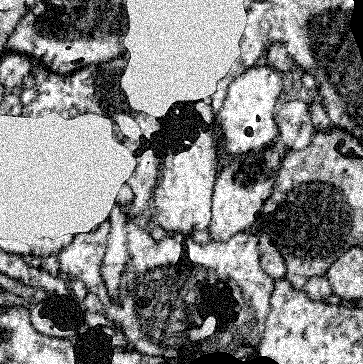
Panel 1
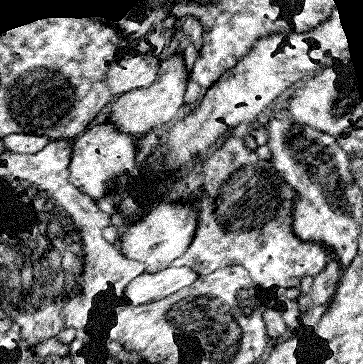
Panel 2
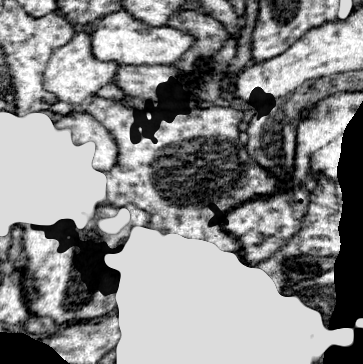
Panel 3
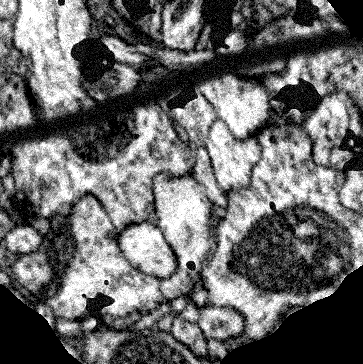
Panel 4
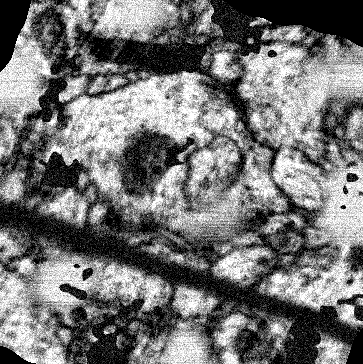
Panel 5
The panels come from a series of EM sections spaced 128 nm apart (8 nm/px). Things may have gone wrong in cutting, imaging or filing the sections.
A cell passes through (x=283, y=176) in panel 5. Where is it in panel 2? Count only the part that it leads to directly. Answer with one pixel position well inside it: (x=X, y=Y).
(x=153, y=287)

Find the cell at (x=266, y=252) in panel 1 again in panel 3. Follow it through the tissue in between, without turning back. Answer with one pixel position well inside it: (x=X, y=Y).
(x=36, y=1)

